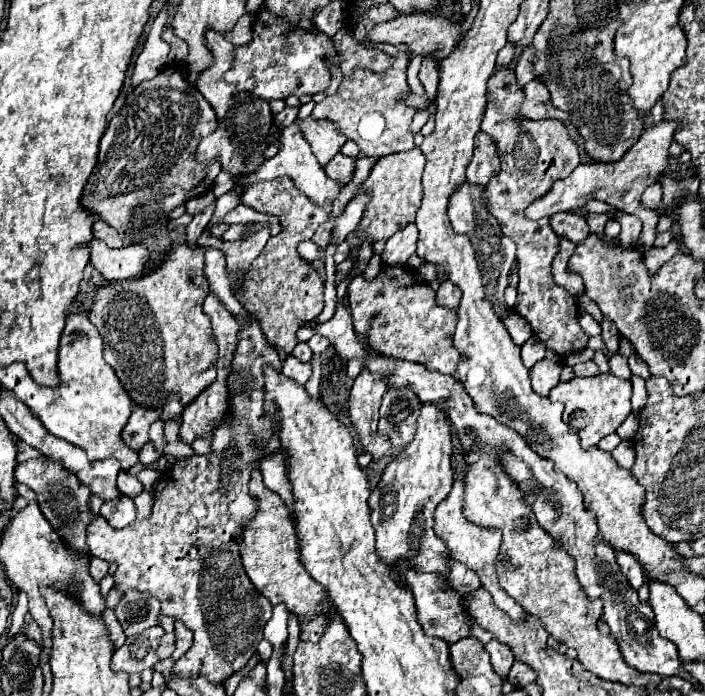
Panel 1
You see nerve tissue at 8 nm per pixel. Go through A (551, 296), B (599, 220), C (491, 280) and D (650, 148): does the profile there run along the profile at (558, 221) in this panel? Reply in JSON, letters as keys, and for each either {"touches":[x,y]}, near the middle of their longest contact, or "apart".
{"A":{"touches":[552,228]},"B":{"touches":[588,222]},"C":"apart","D":{"touches":[566,210]}}

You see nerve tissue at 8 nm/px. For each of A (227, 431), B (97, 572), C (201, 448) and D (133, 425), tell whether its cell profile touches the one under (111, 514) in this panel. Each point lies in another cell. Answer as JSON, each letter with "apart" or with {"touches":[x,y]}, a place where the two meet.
{"A":{"touches":[111,525]},"B":"apart","C":"apart","D":"apart"}

